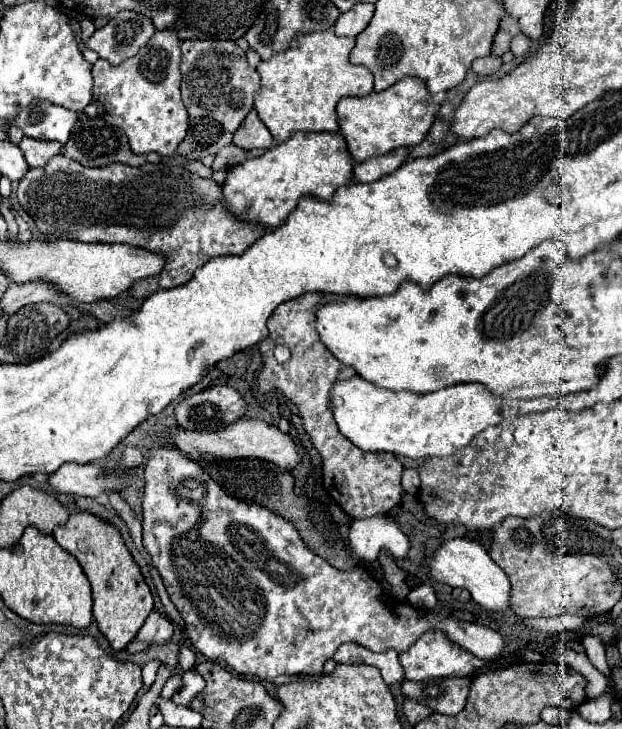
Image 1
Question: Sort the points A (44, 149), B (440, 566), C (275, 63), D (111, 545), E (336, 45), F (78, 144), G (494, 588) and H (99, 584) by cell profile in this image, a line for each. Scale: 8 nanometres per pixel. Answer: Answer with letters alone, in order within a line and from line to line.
A
B G
C E
D H
F

